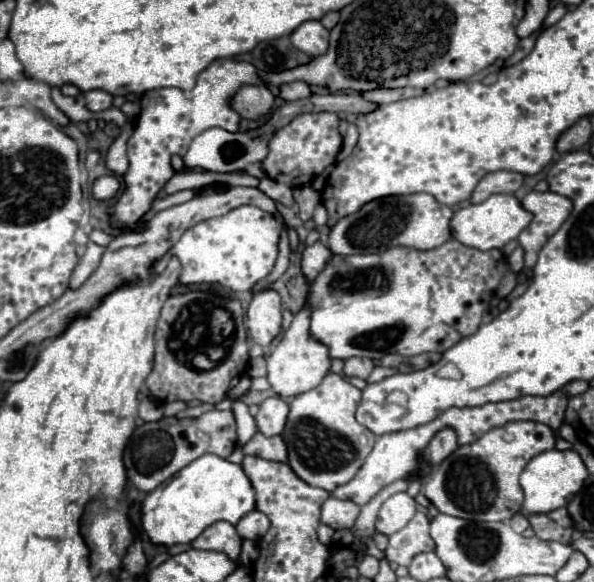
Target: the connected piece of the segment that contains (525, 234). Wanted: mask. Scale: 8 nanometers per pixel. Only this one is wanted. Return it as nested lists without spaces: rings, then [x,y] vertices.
[[[528,192],[520,204],[534,216],[526,230],[522,230],[518,236],[518,244],[524,250],[524,264],[528,270],[532,270],[540,248],[572,212],[572,202],[554,192]]]

